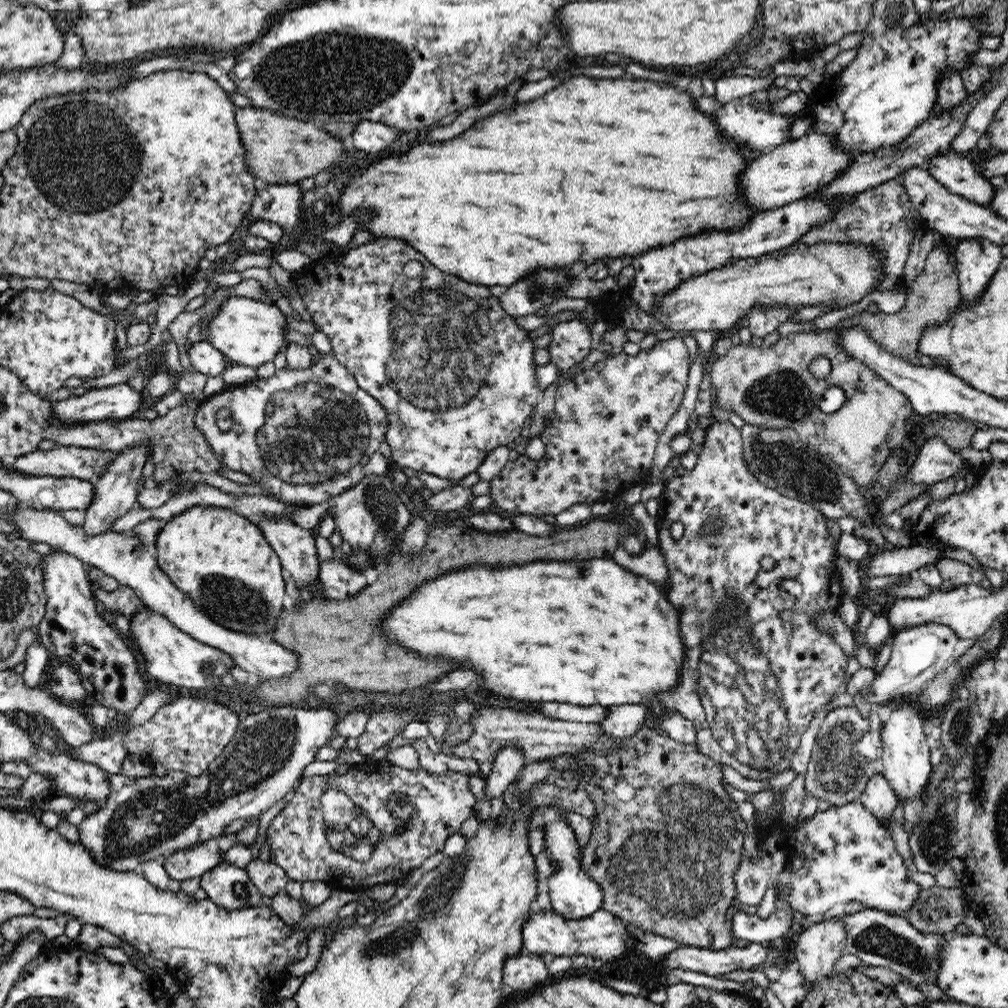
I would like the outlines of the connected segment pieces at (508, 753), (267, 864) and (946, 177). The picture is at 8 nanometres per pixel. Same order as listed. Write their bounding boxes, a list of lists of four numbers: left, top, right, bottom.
[[485,746,528,801],[246,859,289,897],[924,148,996,206]]

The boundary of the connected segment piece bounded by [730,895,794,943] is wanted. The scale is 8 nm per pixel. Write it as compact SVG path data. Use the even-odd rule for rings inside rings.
M776 895L774 903L774 911L766 919L758 917L757 914L748 915L741 910L732 914L730 925L734 938L742 938L748 943L780 941L782 935L792 926L794 912L779 895Z

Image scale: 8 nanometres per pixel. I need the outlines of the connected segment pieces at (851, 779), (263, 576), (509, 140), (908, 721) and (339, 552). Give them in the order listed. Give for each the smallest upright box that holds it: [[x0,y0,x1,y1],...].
[[804,706,876,806],[153,505,283,635],[339,75,752,287],[879,702,933,800],[319,528,367,600]]

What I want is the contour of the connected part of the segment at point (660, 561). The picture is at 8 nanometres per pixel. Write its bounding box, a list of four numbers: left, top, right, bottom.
[612,545,668,585]

